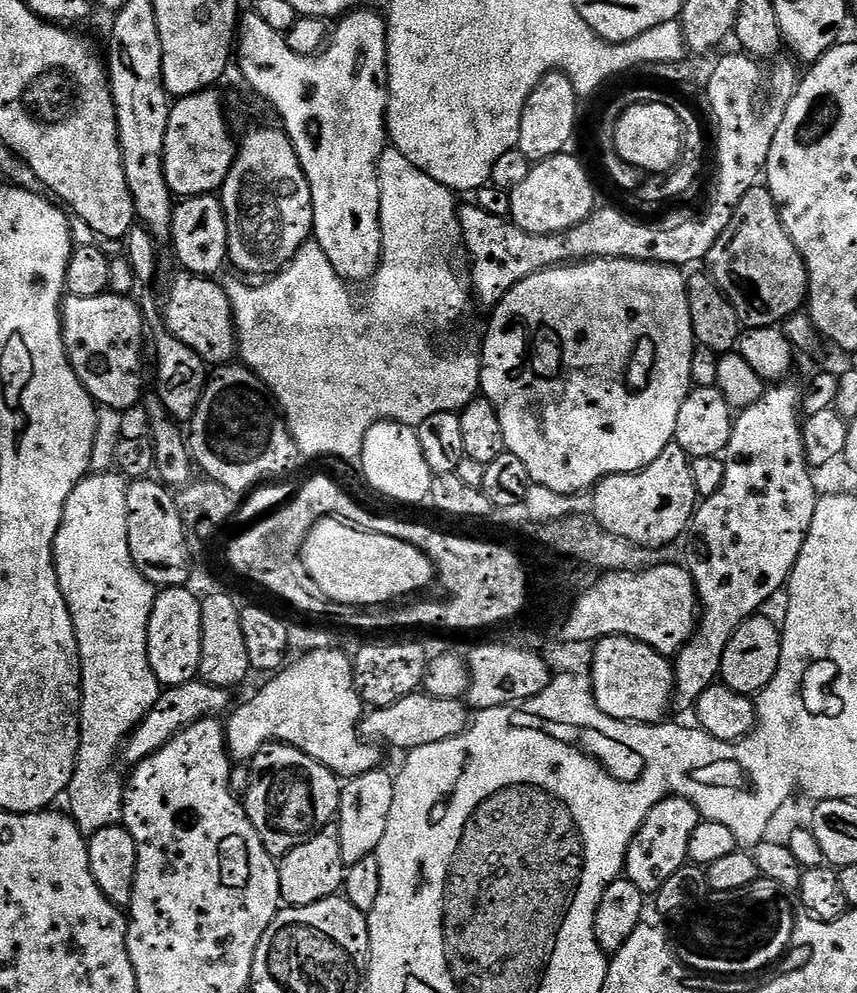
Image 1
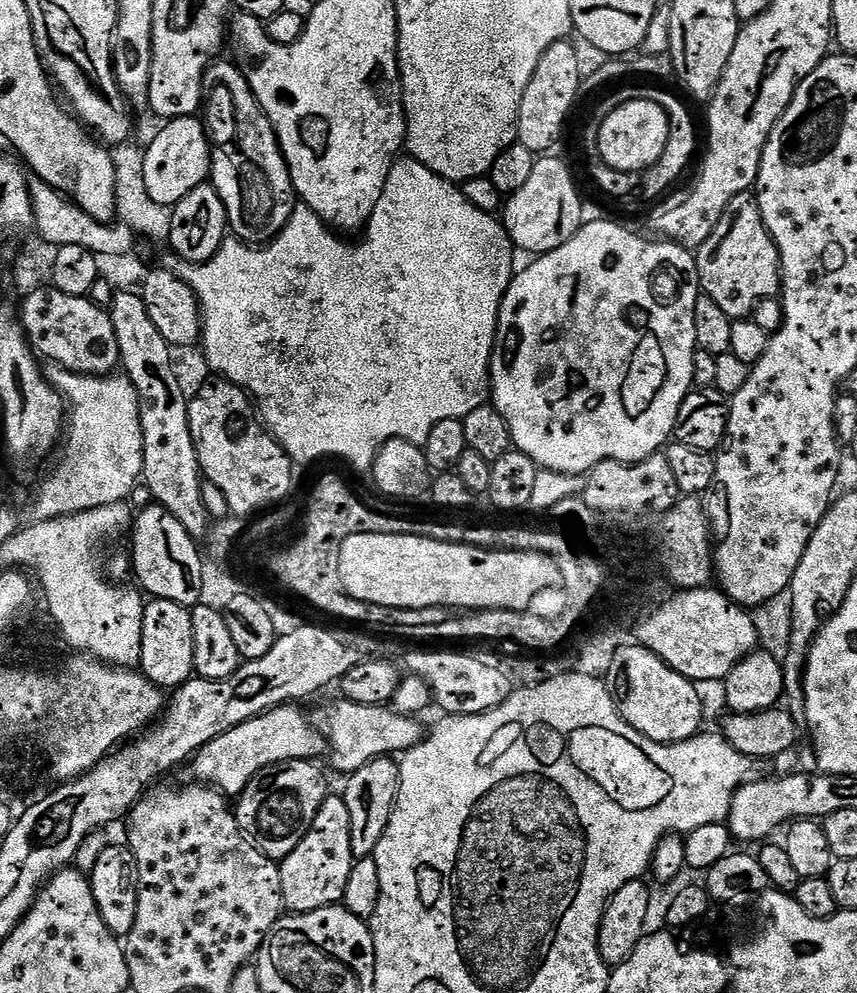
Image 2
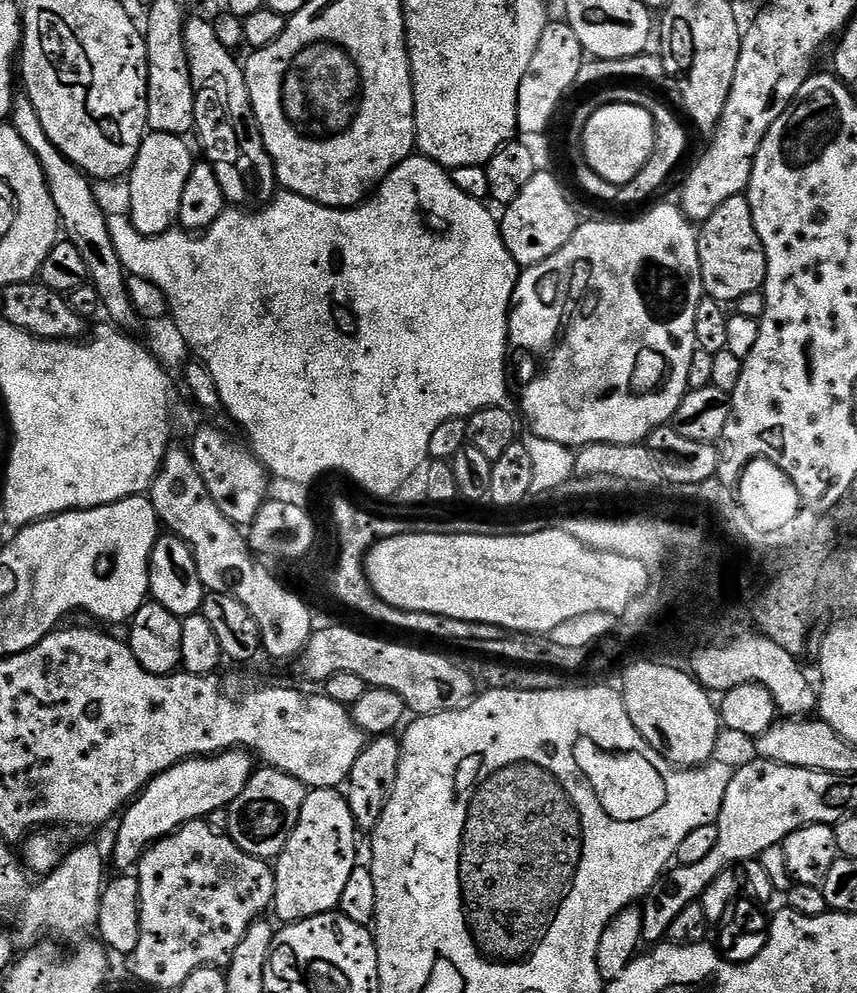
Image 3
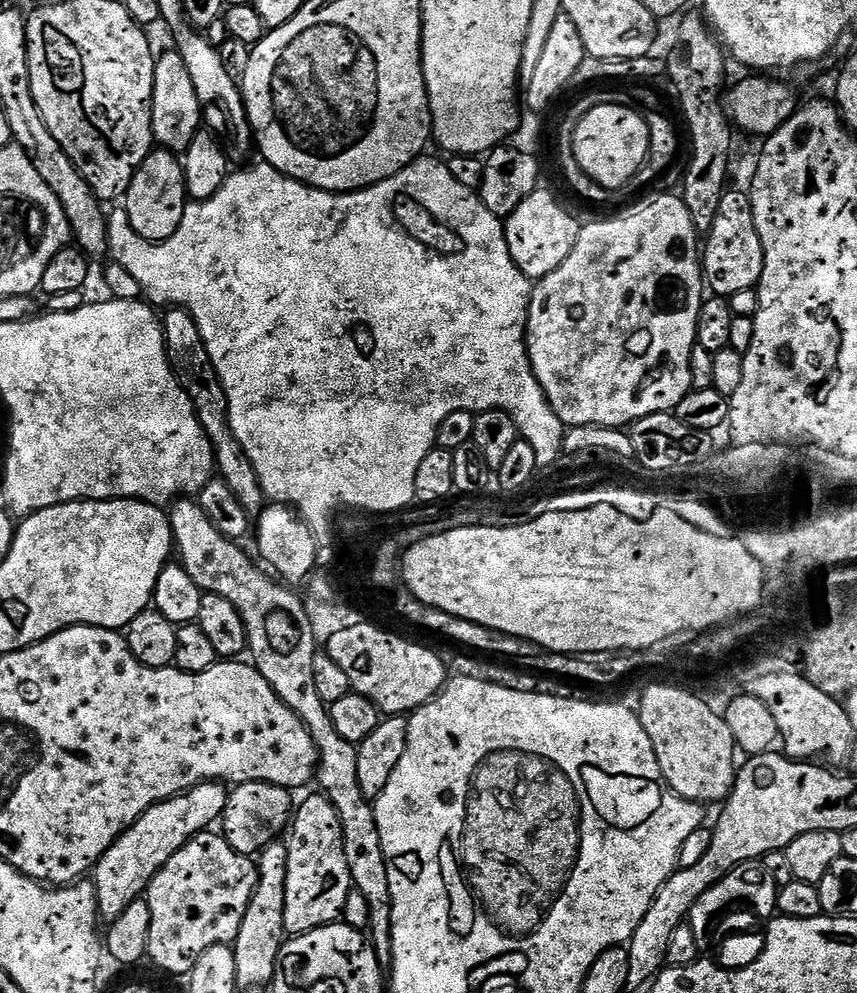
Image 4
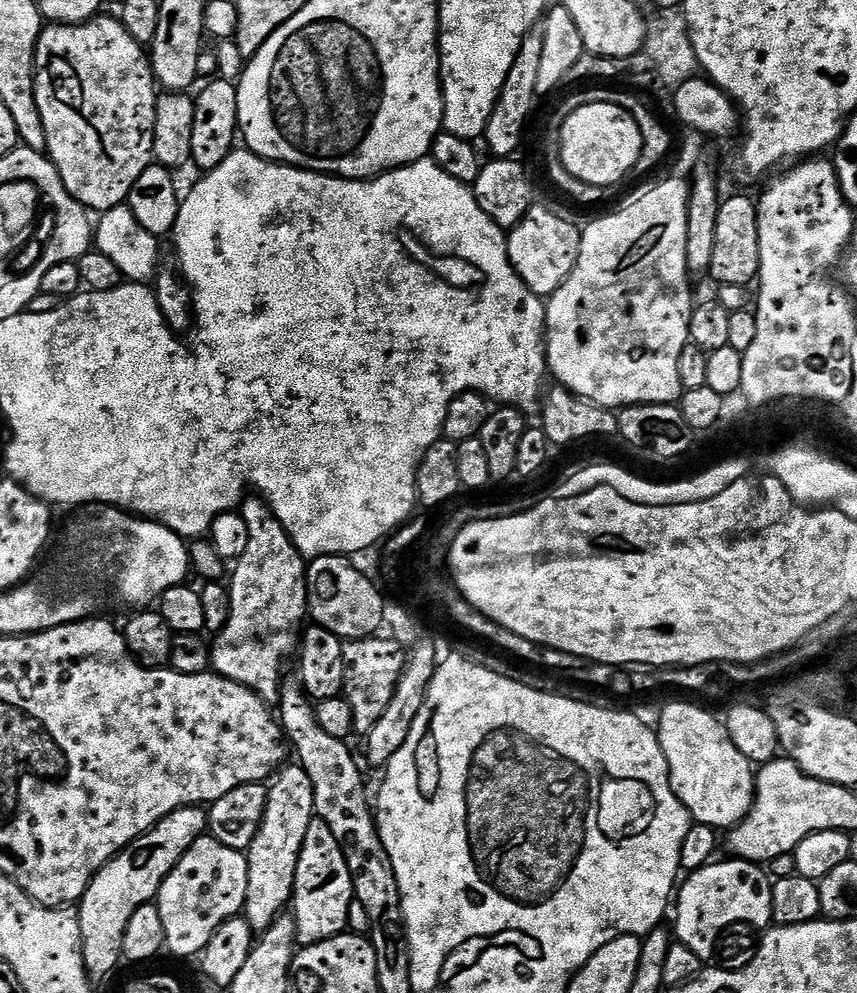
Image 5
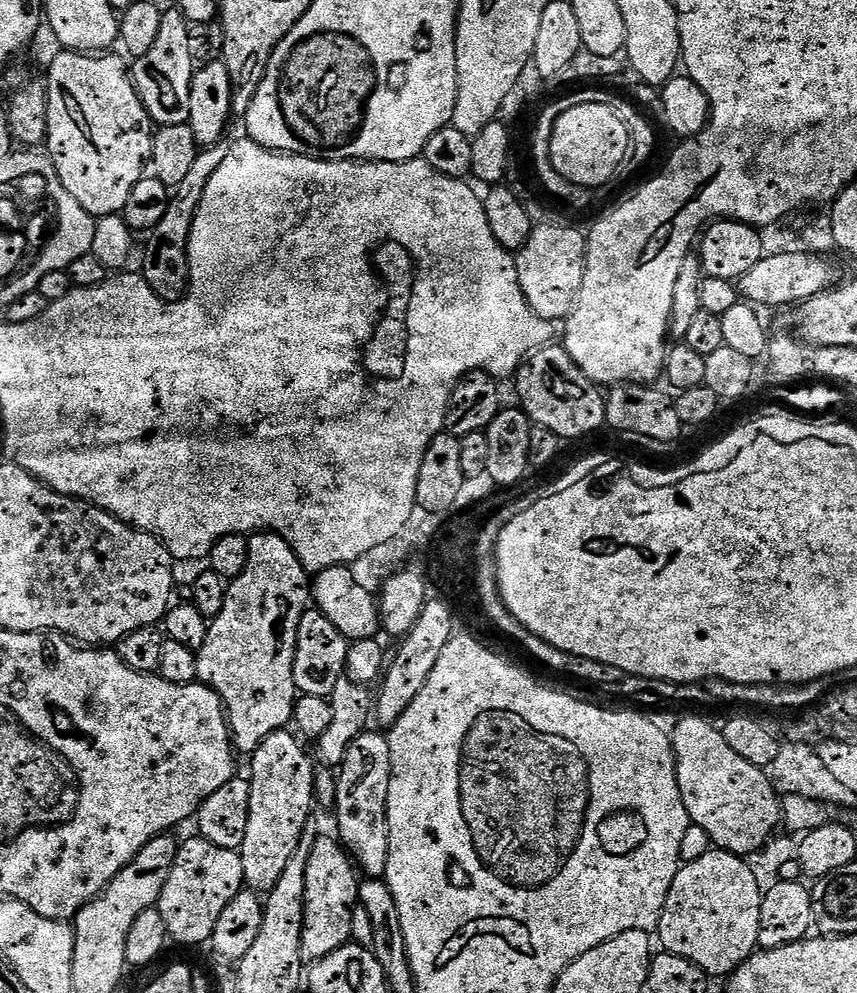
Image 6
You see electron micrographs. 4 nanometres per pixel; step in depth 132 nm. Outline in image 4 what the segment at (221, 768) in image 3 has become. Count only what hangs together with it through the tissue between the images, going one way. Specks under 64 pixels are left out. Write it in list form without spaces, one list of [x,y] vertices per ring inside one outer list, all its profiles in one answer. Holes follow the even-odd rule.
[[[205,782],[194,786],[189,792],[179,792],[174,798],[158,802],[145,810],[142,818],[138,818],[138,822],[134,822],[134,826],[127,828],[110,846],[110,850],[106,850],[103,858],[96,863],[94,883],[100,916],[103,919],[106,918],[105,921],[114,921],[118,918],[118,914],[122,914],[122,910],[126,906],[130,906],[130,902],[141,899],[147,893],[154,874],[158,874],[158,870],[162,866],[166,866],[166,862],[170,862],[170,858],[174,854],[178,854],[178,850],[182,850],[182,846],[186,846],[186,842],[190,842],[200,832],[211,829],[212,823],[215,820],[217,823],[223,817],[228,793],[229,789],[223,783]]]

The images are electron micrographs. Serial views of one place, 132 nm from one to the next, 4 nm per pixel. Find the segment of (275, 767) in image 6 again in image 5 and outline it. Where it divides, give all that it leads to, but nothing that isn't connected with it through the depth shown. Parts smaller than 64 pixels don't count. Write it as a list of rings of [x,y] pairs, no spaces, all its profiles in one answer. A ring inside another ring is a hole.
[[[299,763],[290,764],[281,767],[275,779],[267,785],[266,814],[254,842],[246,849],[248,885],[242,918],[256,934],[267,931],[276,917],[289,907],[294,874],[298,870],[298,854],[302,850],[302,842],[306,842],[306,830],[310,830],[310,822],[316,816],[310,778]]]

